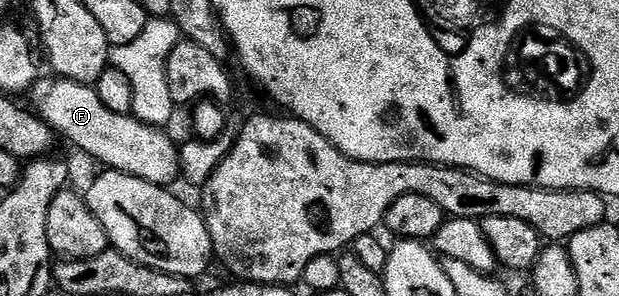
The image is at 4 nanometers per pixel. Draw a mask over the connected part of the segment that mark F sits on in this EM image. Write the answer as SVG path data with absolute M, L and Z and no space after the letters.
M68 80L45 81L38 81L31 91L32 109L71 145L78 146L83 153L90 154L97 162L102 162L102 167L141 177L153 185L168 188L179 177L179 146L165 135L164 129L148 126L132 114L111 112L111 108L107 108L107 104L99 100L92 85Z

